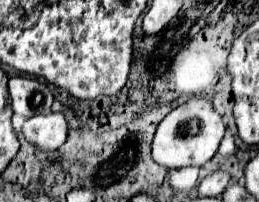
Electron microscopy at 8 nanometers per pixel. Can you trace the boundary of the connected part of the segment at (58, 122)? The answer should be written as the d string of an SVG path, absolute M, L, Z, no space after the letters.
M59 112L29 118L23 124L23 136L37 148L47 150L59 148L67 140L67 130L67 120Z

